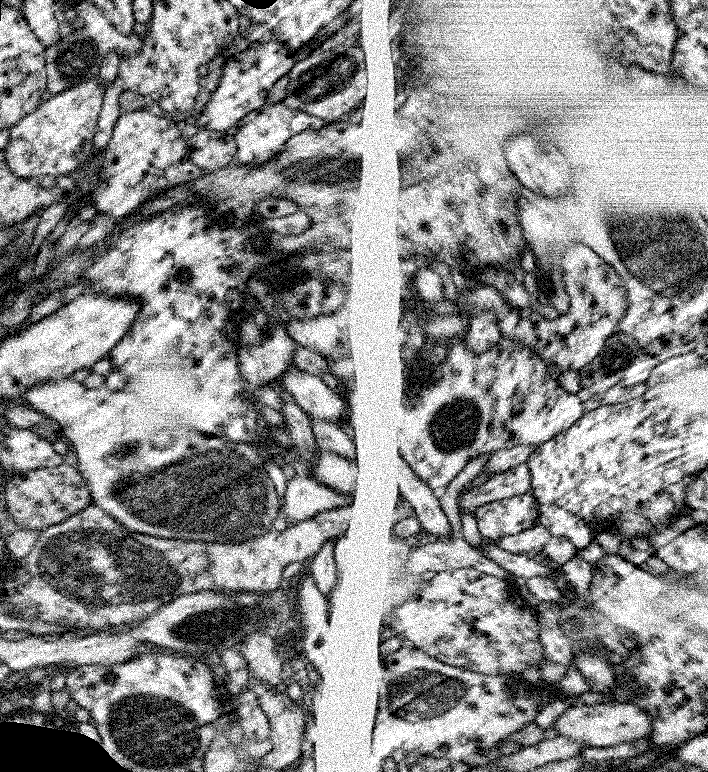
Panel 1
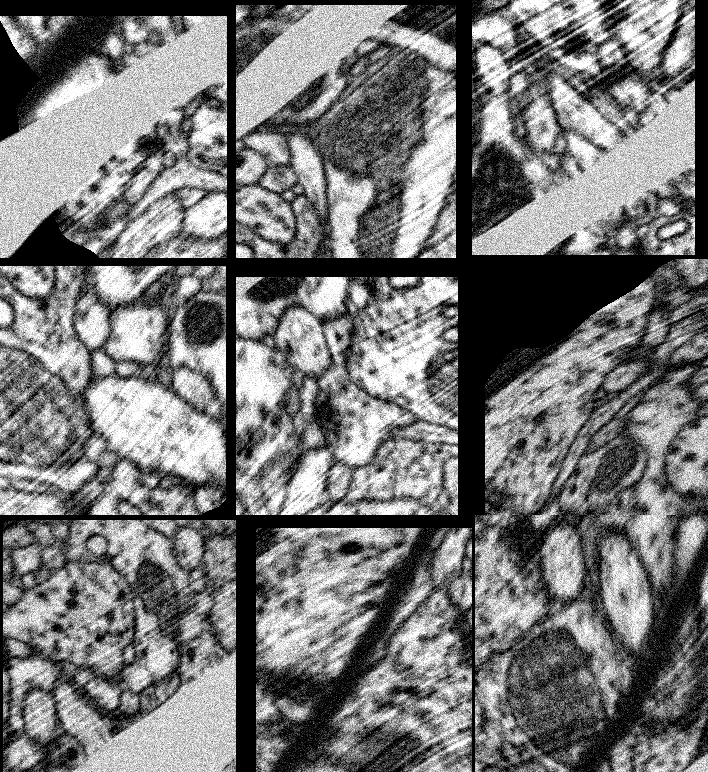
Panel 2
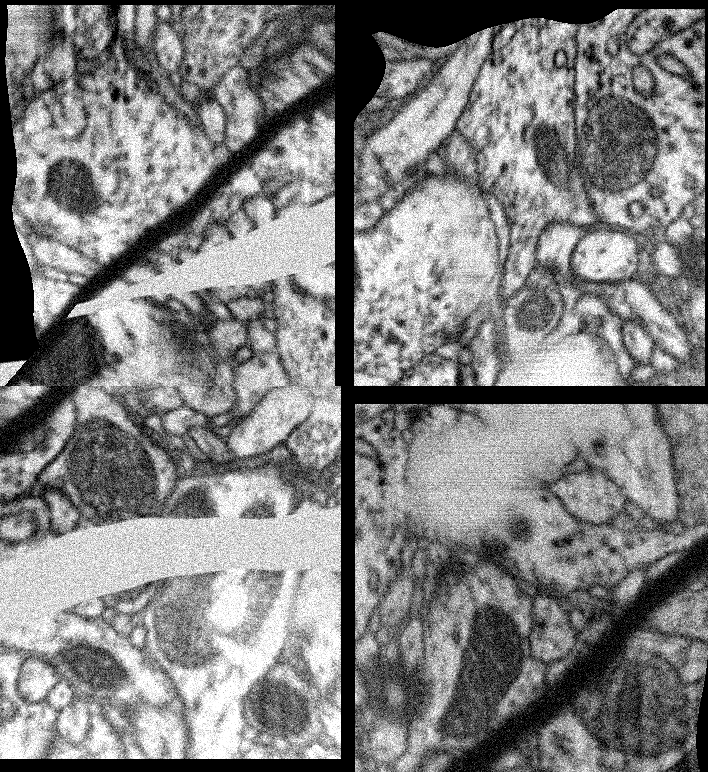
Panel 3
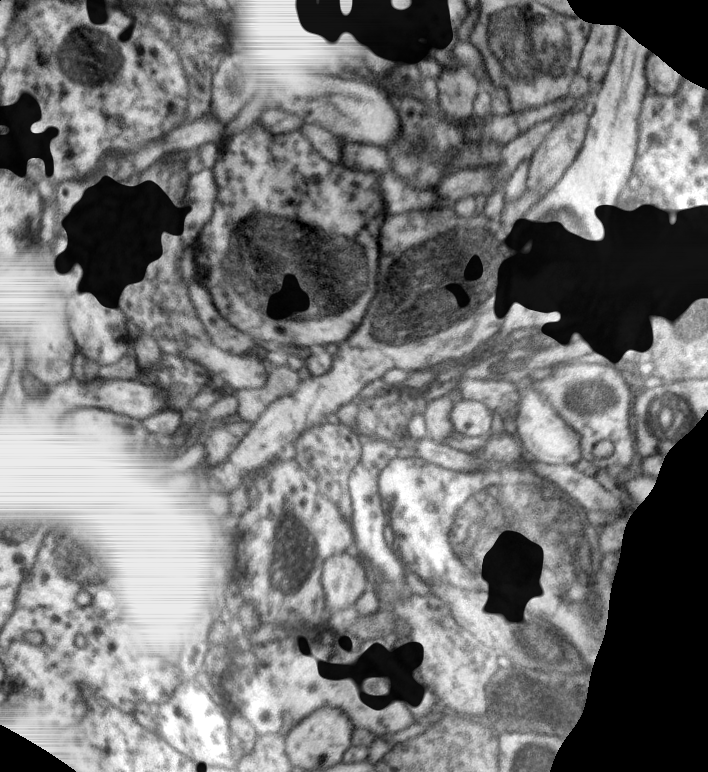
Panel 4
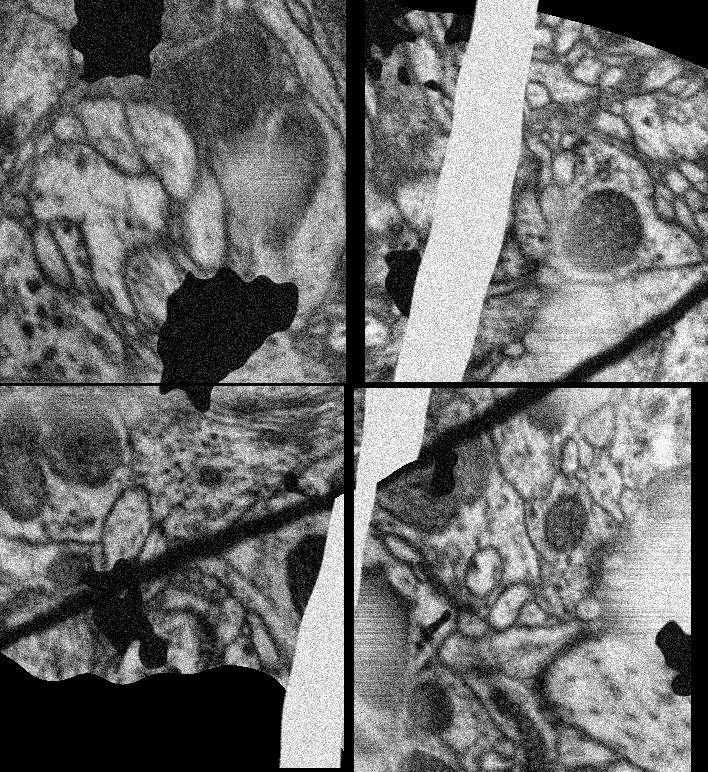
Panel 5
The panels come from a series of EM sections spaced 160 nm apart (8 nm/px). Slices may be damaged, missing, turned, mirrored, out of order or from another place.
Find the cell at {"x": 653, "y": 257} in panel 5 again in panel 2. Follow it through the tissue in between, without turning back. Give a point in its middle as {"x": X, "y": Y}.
{"x": 137, "y": 331}

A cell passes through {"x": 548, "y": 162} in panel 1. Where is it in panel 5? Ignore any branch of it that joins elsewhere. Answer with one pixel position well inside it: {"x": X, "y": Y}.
{"x": 127, "y": 529}

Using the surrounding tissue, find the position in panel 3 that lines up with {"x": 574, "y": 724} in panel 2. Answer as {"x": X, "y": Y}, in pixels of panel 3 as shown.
{"x": 635, "y": 146}

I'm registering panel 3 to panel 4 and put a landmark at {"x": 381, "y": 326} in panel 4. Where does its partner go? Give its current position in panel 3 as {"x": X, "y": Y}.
{"x": 81, "y": 420}

